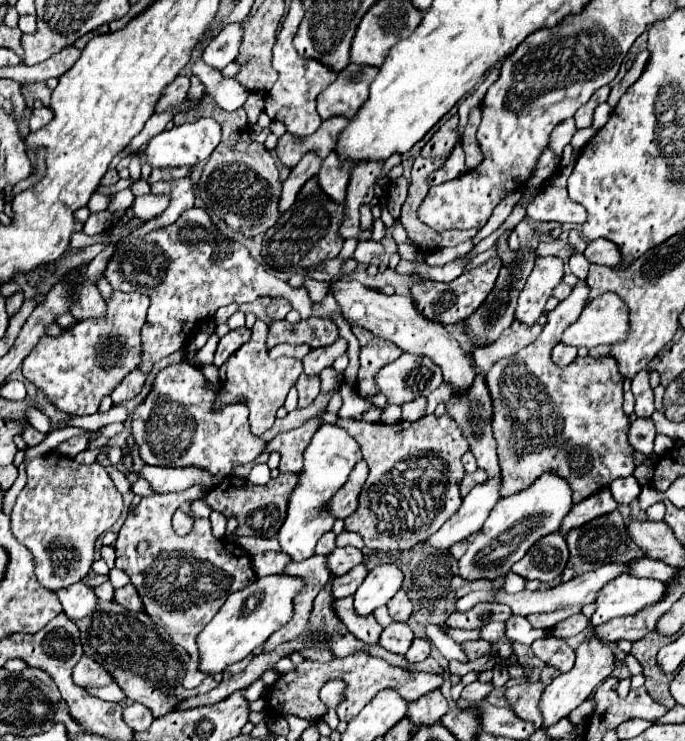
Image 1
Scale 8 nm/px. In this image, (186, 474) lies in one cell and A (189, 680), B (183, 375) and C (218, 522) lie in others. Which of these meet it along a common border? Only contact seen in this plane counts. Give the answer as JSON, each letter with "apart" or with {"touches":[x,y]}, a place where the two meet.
{"A":{"touches":[185,489]},"B":{"touches":[181,467]},"C":"apart"}

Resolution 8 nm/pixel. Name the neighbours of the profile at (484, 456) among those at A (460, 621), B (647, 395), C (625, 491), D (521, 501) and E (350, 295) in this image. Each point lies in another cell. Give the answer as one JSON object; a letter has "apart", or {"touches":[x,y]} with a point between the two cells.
{"A":"apart","B":"apart","C":"apart","D":"apart","E":{"touches":[464,392]}}

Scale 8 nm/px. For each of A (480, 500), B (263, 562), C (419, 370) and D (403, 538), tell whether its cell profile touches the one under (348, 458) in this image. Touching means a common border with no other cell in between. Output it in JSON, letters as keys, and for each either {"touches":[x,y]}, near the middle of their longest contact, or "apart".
{"A":"apart","B":{"touches":[286,555]},"C":"apart","D":{"touches":[351,438]}}

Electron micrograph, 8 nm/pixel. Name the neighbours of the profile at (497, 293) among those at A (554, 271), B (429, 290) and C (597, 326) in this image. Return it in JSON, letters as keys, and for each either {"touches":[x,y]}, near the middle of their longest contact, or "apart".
{"A":{"touches":[523,288]},"B":{"touches":[486,296]},"C":"apart"}

